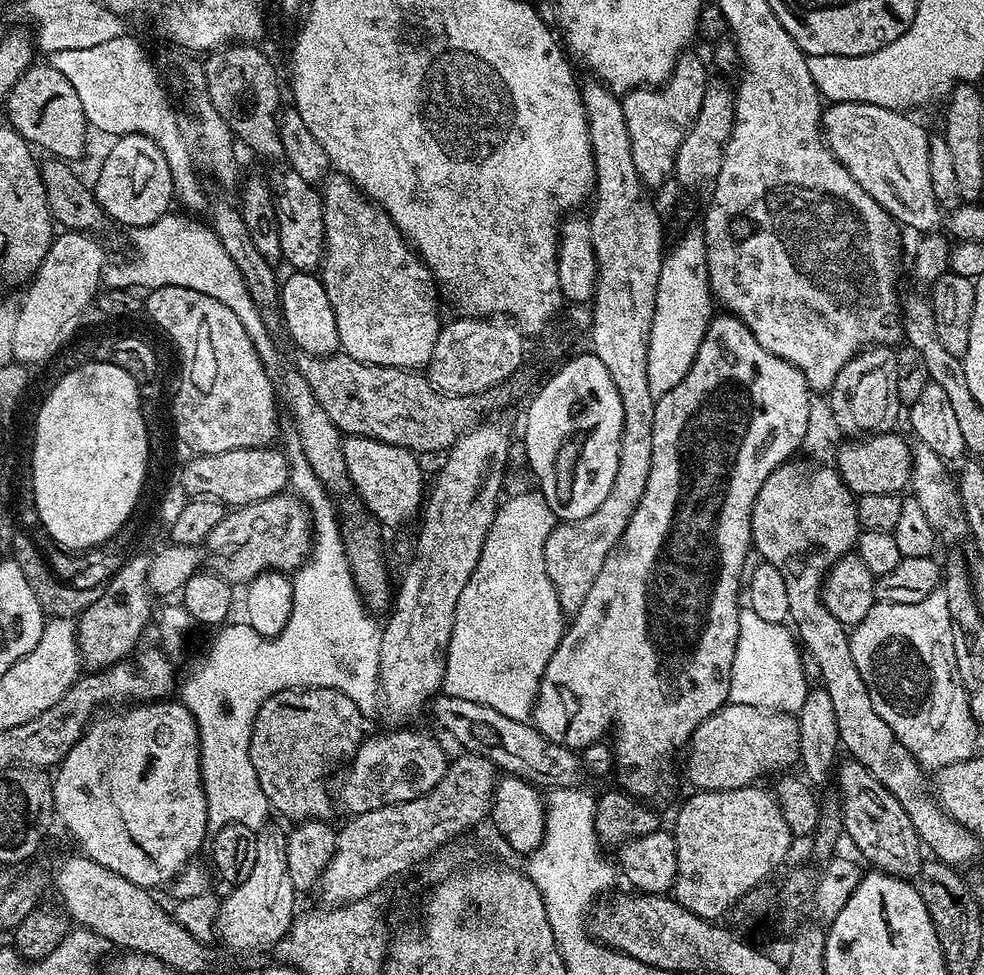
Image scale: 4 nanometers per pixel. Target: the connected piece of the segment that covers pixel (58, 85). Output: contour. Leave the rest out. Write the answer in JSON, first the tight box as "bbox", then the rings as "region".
{"bbox":[6,62,90,162],"region":[[[36,62],[24,71],[22,78],[18,78],[14,88],[10,90],[6,111],[7,123],[18,134],[22,134],[22,138],[29,144],[37,149],[45,148],[49,157],[76,162],[88,144],[90,125],[83,112],[81,99],[70,82],[51,63]]]}

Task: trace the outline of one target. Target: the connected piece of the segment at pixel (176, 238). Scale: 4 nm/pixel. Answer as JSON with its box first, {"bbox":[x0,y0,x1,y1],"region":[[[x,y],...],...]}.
{"bbox":[102,214,282,377],"region":[[[169,214],[158,218],[148,228],[137,228],[131,233],[132,257],[120,260],[117,264],[109,263],[102,277],[103,283],[112,290],[151,290],[162,286],[182,286],[190,290],[198,290],[198,294],[210,294],[210,298],[218,298],[222,306],[230,306],[230,310],[242,322],[250,342],[254,342],[254,350],[258,350],[258,358],[262,358],[264,368],[269,376],[279,377],[282,364],[276,361],[276,344],[274,334],[262,322],[260,307],[250,298],[250,290],[246,290],[246,282],[242,274],[238,274],[238,266],[226,254],[226,246],[216,237],[207,223],[191,220],[188,216]]]}

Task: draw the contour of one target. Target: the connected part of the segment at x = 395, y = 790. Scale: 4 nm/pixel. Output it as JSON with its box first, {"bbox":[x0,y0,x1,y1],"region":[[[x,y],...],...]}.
{"bbox":[335,732,450,816],"region":[[[388,732],[385,736],[369,735],[347,767],[339,773],[340,781],[337,784],[335,781],[335,803],[339,807],[341,804],[348,814],[357,816],[366,814],[366,810],[378,810],[378,806],[418,798],[434,786],[438,786],[442,774],[446,774],[449,763],[450,756],[444,753],[443,746],[424,732]]]}

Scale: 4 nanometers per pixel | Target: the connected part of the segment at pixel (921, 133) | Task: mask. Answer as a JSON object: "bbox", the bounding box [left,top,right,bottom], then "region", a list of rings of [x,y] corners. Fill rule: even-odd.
{"bbox":[822,100,942,234],"region":[[[857,100],[829,103],[822,112],[824,139],[838,162],[850,170],[854,182],[885,208],[897,225],[913,228],[919,234],[932,234],[939,229],[936,227],[942,209],[938,198],[934,198],[930,179],[930,132],[908,116],[894,108],[860,104]]]}

